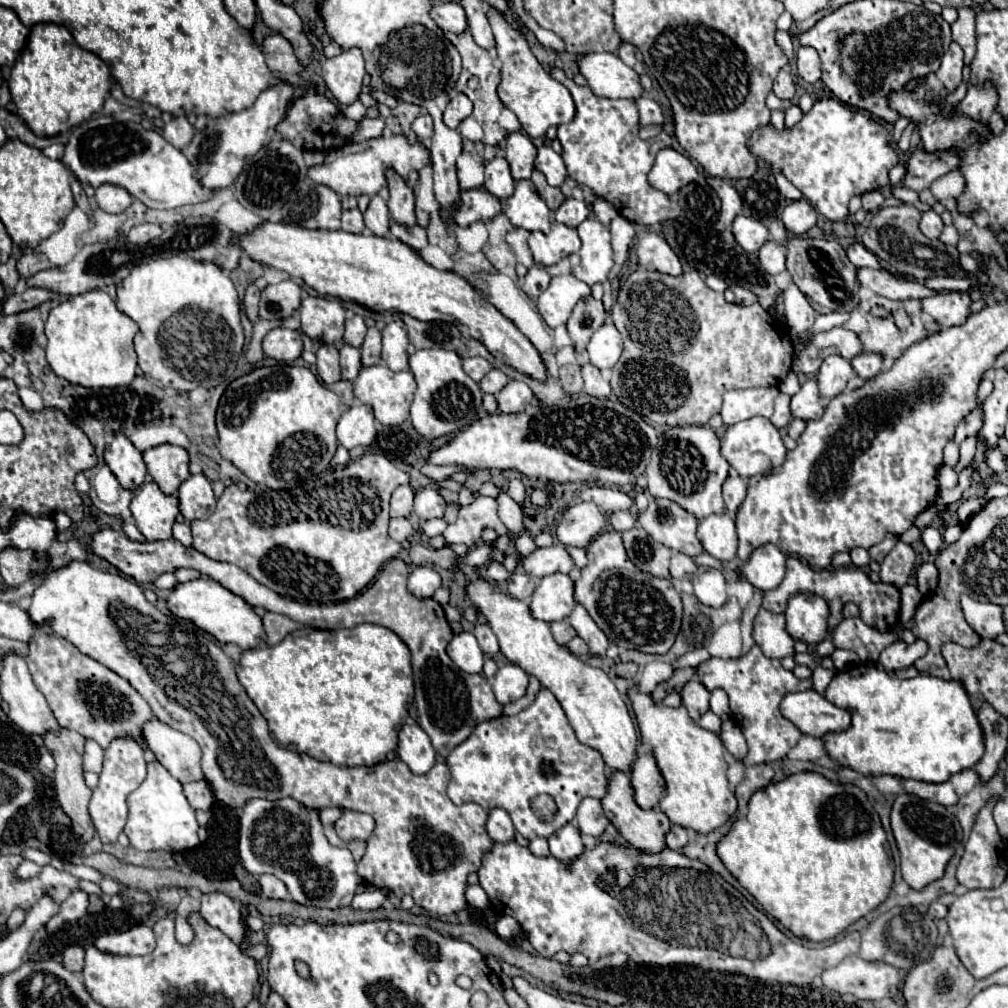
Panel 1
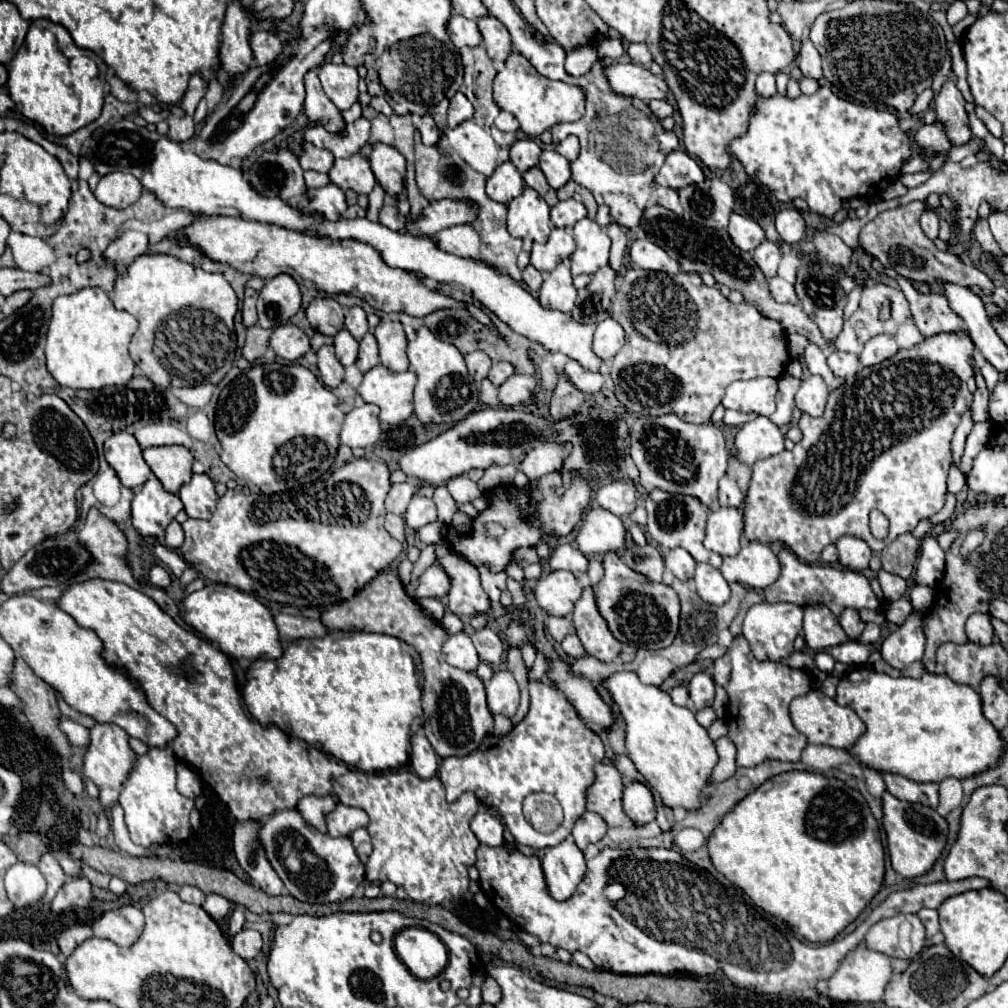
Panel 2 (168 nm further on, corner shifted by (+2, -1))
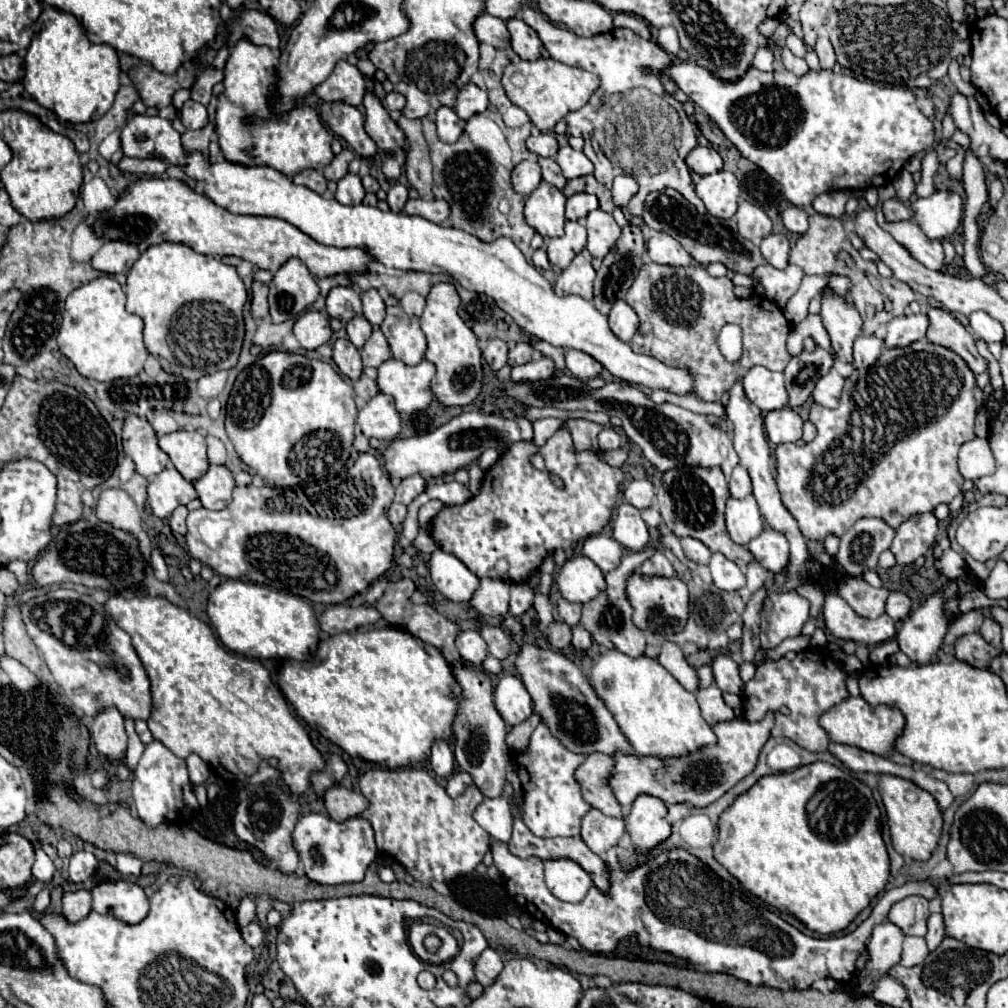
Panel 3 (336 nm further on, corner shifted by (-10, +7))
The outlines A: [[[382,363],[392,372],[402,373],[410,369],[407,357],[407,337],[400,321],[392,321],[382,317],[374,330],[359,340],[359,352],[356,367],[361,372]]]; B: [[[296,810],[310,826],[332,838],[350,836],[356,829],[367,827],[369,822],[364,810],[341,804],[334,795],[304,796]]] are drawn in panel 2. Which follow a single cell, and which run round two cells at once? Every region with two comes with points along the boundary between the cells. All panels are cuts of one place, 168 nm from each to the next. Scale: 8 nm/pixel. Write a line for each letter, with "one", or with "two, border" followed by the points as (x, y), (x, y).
A: two, border (372, 332), (378, 346), (378, 355), (381, 362)
B: two, border (337, 801), (335, 806), (324, 817), (327, 832)

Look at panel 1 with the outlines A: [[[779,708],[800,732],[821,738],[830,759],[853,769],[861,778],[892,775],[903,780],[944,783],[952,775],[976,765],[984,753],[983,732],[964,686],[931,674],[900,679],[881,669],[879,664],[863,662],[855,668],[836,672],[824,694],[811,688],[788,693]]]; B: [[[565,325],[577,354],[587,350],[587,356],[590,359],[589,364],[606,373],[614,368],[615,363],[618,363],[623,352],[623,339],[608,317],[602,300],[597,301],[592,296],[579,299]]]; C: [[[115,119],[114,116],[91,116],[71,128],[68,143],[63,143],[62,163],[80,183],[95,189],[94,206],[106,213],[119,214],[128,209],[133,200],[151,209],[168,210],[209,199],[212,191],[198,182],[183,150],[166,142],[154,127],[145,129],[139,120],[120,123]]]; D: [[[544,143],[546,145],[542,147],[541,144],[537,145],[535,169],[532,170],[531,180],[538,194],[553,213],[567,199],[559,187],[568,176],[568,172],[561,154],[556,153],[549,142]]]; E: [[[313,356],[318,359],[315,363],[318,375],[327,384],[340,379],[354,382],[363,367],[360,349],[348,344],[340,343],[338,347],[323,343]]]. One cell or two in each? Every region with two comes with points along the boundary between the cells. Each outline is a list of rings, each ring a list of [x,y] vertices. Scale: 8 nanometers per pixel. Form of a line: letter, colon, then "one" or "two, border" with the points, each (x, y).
A: two, border (822, 695), (844, 708), (850, 719), (845, 728), (826, 732), (820, 737)
B: two, border (608, 317), (589, 338), (586, 345), (587, 349)
C: two, border (95, 190), (101, 184), (111, 183), (125, 188), (133, 199)
D: two, border (535, 168), (541, 172), (549, 184), (558, 188)
E: two, border (339, 347), (338, 364), (341, 378)

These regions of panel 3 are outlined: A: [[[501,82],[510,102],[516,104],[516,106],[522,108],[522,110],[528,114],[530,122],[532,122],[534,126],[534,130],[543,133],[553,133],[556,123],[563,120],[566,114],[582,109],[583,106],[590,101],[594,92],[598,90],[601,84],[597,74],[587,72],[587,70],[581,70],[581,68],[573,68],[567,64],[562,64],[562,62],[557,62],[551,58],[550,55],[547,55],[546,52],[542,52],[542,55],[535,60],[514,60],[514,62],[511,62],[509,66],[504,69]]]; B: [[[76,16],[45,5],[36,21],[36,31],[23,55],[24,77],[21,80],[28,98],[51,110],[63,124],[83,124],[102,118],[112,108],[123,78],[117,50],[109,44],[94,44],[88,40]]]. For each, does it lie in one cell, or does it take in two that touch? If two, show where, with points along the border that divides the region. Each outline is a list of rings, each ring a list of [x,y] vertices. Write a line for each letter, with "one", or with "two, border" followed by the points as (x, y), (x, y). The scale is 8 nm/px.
A: one
B: one

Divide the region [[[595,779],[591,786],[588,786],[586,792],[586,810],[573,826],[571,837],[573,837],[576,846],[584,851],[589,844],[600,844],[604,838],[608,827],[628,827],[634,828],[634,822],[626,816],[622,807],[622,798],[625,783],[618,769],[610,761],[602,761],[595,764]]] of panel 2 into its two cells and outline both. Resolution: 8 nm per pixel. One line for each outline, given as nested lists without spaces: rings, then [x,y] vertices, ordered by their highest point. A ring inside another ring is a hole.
[[[610,761],[595,764],[595,779],[586,792],[586,810],[600,815],[609,827],[634,828],[622,807],[625,783]]]
[[[587,811],[575,822],[571,837],[573,837],[576,846],[584,851],[589,844],[600,844],[608,827],[600,815]]]

